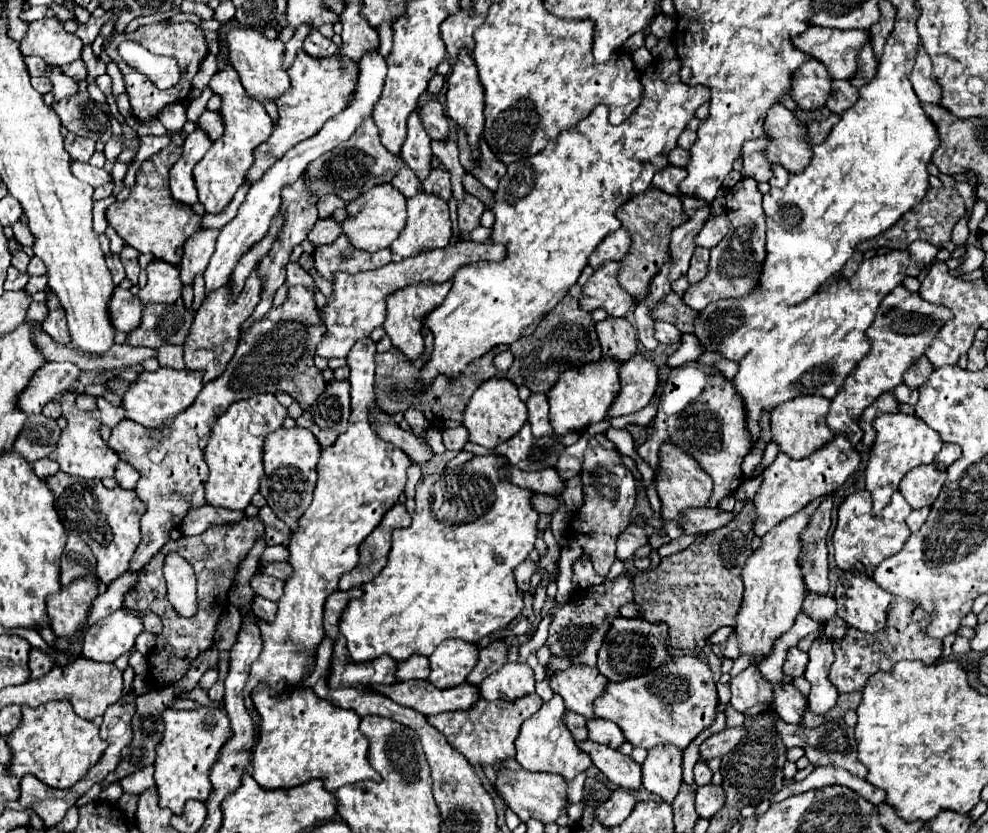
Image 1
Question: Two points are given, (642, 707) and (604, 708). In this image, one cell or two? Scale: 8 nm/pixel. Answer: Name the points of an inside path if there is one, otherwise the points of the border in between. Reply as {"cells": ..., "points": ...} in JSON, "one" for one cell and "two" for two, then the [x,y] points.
{"cells":"one","points":[[623,711]]}

